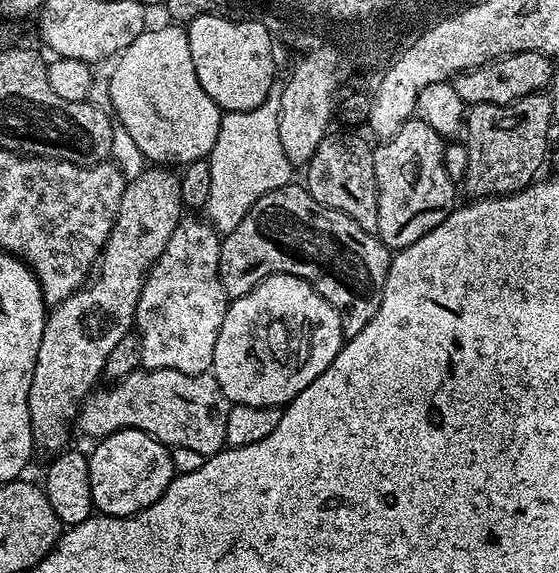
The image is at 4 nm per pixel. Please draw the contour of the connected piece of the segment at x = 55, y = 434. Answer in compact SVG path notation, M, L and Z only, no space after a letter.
M145 169L140 175L126 182L125 192L121 194L121 204L113 221L113 230L109 233L105 247L99 252L95 274L80 289L67 296L62 303L56 304L46 314L45 332L39 345L29 394L33 441L40 450L42 447L43 450L49 451L48 453L57 453L68 444L65 442L69 439L71 421L76 420L86 395L98 386L97 378L102 378L111 349L115 349L115 345L119 345L119 341L123 341L123 337L130 334L134 326L137 301L145 284L145 276L149 274L153 262L163 253L167 241L171 241L171 233L175 233L183 218L181 185L178 176L169 171L172 170Z

